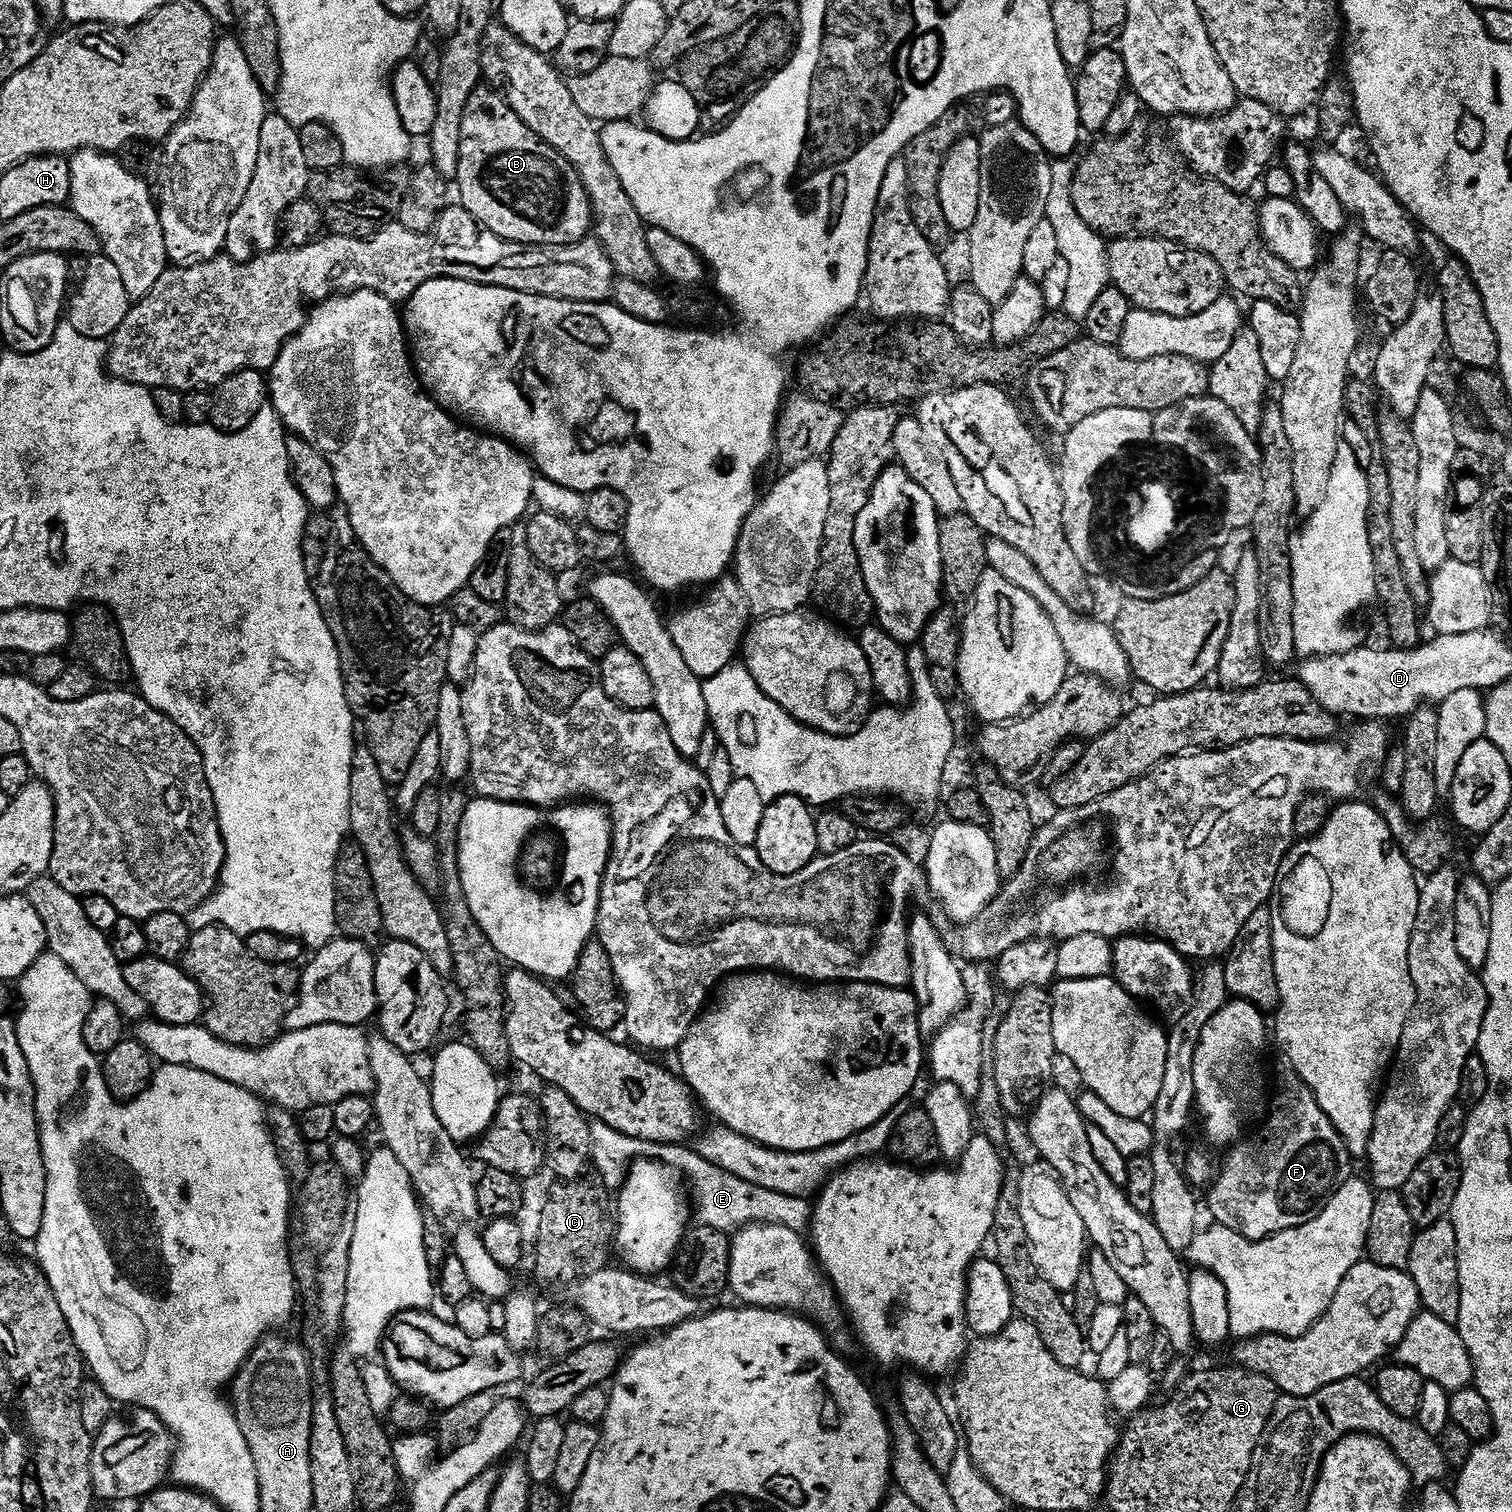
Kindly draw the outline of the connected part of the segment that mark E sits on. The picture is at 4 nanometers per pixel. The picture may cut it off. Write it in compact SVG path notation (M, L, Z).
M664 1146L659 1149L658 1156L663 1163L671 1166L673 1169L679 1170L690 1180L690 1184L694 1190L692 1198L694 1201L694 1212L698 1214L697 1221L701 1224L708 1225L712 1229L718 1229L719 1232L731 1233L743 1228L747 1224L780 1224L786 1226L795 1232L805 1233L812 1221L813 1205L808 1198L794 1197L792 1195L774 1192L762 1186L756 1186L748 1181L742 1181L738 1176L730 1172L722 1170L718 1166L714 1166L714 1162L710 1162L706 1158L702 1158L699 1151L688 1149L688 1146Z

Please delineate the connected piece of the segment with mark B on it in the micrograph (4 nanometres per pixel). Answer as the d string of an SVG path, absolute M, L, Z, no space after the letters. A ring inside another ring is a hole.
M481 86L470 94L466 114L462 114L462 150L458 150L458 174L454 181L460 187L459 203L480 223L481 229L498 234L511 244L549 244L566 246L577 244L593 231L592 203L586 194L582 178L574 166L558 150L542 142L514 114L507 99L491 86Z

